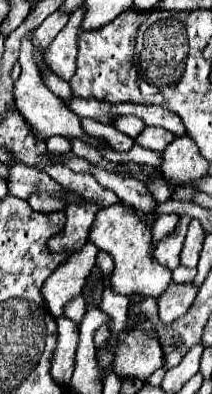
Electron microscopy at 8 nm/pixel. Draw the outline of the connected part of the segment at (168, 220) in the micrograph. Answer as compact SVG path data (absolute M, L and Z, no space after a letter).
M159 215L157 221L155 221L155 235L151 239L151 243L159 243L165 235L169 235L171 231L175 231L175 225L177 225L179 217L177 215Z

